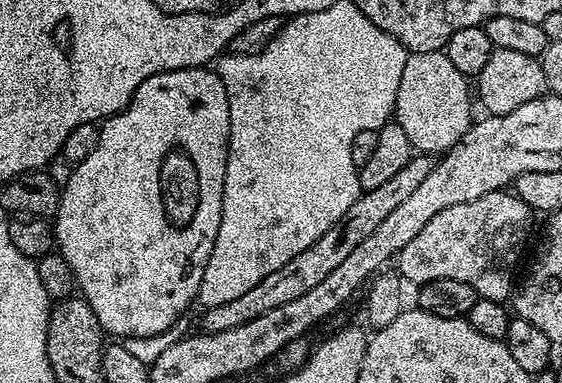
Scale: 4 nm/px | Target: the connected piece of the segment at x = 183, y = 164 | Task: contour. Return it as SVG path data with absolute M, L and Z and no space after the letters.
M212 67L160 72L144 80L139 90L135 90L129 105L123 111L108 117L100 128L101 133L98 134L93 149L81 161L78 159L74 163L71 178L61 188L61 201L55 217L55 248L71 266L76 287L91 306L102 333L109 335L110 332L113 335L110 337L113 338L159 335L160 332L170 331L176 325L173 323L180 318L181 312L195 304L199 286L203 282L207 258L211 258L211 250L219 234L219 222L223 218L223 178L227 170L231 134L229 95Z

